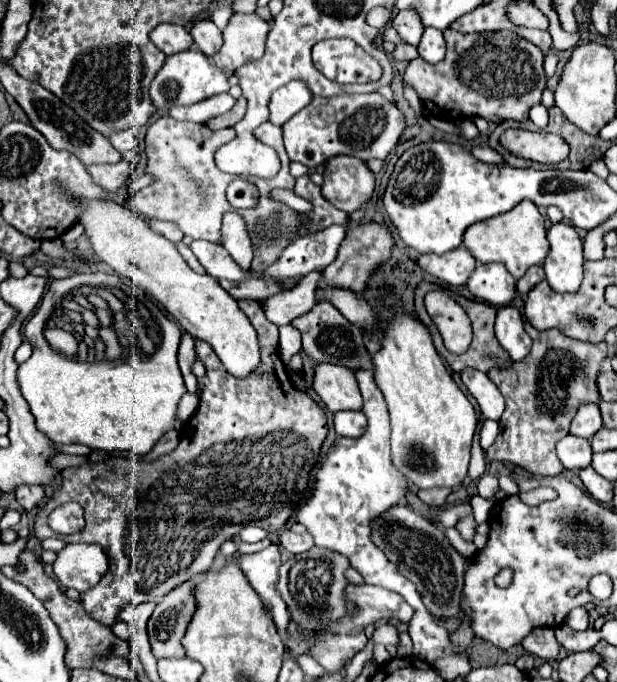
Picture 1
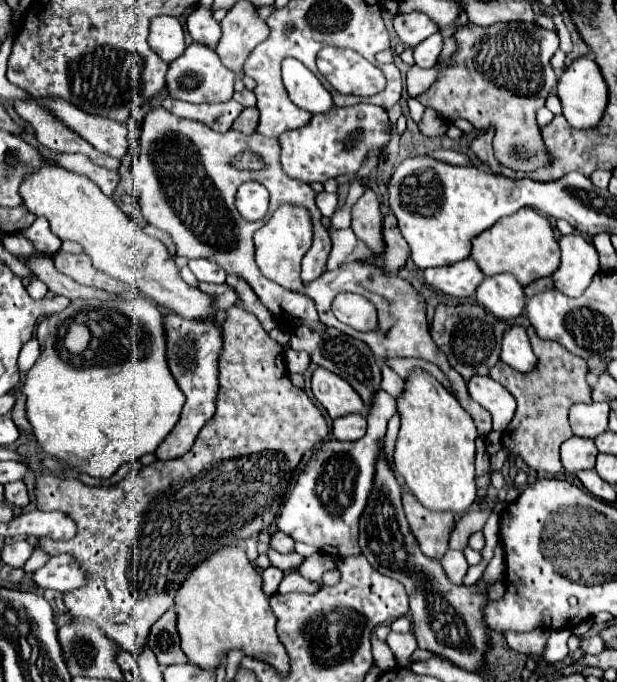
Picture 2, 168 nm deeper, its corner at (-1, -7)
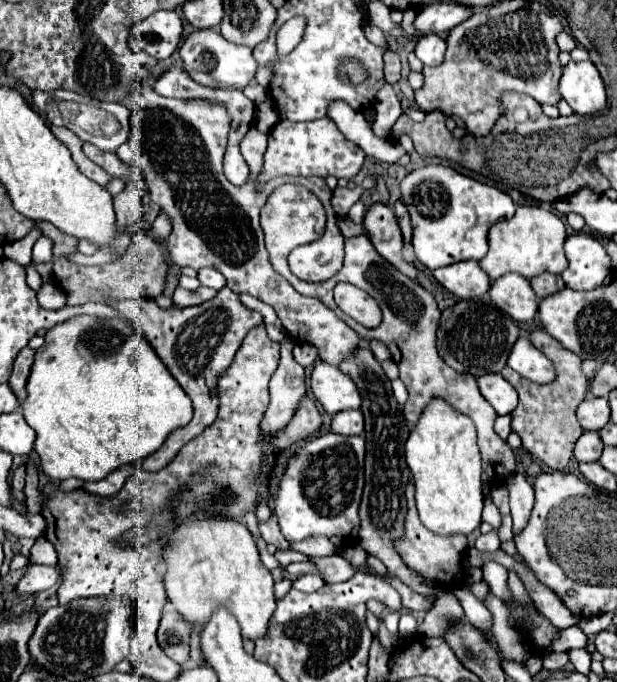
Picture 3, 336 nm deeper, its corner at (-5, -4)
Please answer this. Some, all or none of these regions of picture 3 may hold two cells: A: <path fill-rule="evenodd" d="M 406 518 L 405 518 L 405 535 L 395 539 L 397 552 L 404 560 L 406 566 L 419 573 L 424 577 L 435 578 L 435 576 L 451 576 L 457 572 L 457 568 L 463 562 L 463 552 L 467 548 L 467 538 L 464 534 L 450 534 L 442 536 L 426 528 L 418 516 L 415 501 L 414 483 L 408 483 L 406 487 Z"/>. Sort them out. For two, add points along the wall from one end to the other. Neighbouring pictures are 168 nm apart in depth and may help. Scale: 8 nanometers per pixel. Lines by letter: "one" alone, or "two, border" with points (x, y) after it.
A: one

